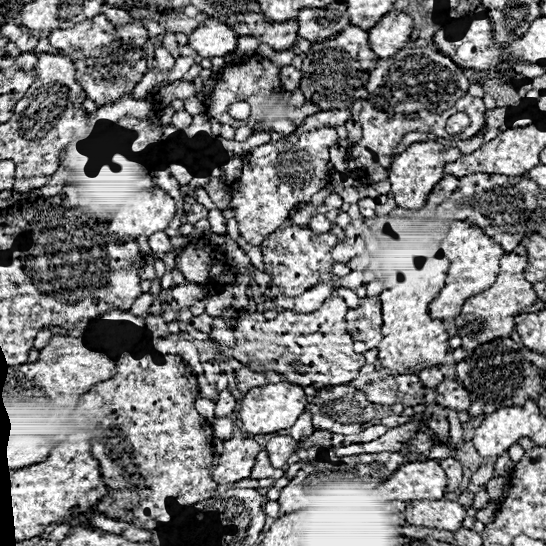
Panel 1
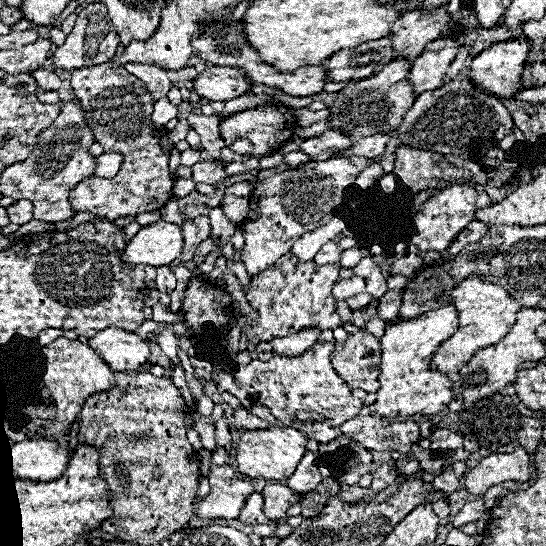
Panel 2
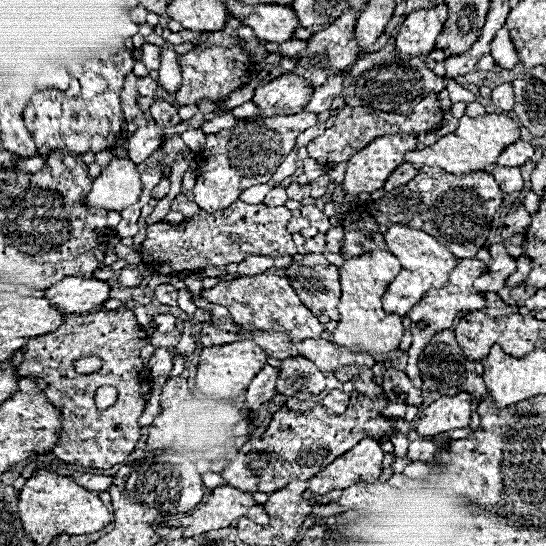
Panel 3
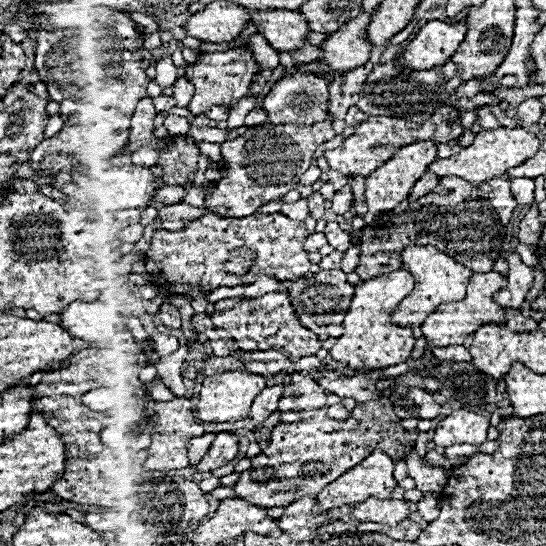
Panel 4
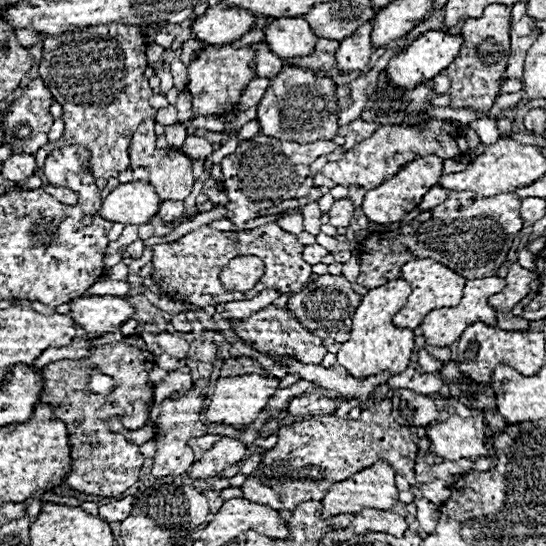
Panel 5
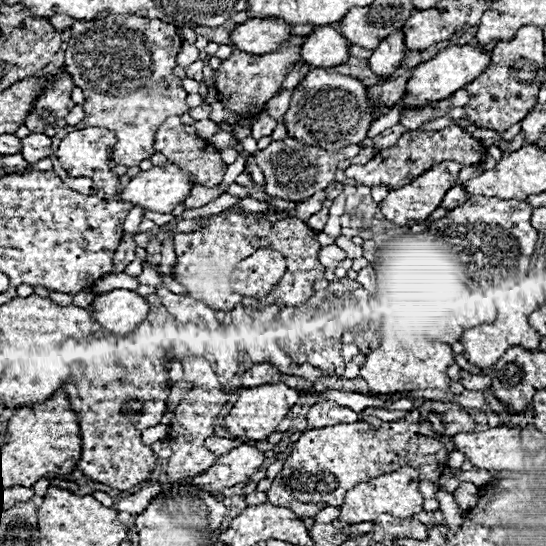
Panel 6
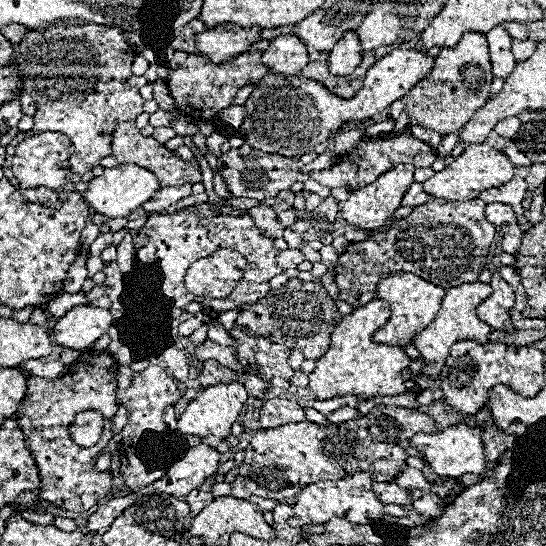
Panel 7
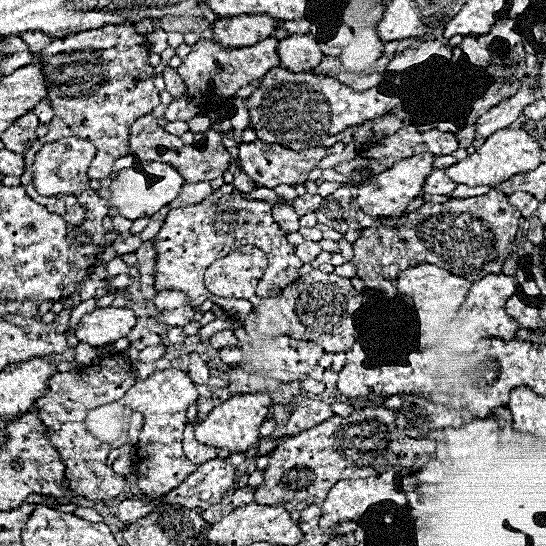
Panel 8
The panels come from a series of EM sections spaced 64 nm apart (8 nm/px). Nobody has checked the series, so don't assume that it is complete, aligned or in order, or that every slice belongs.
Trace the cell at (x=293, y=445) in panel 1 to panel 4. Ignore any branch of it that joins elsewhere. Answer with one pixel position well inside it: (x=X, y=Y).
(x=223, y=451)

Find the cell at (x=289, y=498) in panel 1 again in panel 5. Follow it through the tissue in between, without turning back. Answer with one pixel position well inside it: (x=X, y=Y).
(x=342, y=447)

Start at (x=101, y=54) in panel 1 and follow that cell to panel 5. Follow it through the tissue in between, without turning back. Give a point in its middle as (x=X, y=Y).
(x=81, y=70)

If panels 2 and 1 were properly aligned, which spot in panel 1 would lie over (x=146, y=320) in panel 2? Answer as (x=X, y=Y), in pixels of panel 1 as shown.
(x=145, y=294)

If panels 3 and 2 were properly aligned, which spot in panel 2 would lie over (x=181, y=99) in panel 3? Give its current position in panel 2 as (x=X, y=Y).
(x=226, y=159)

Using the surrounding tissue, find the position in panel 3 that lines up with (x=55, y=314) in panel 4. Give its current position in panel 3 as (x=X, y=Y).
(x=48, y=291)

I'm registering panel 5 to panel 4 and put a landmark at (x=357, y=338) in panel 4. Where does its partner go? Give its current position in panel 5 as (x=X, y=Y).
(x=361, y=341)

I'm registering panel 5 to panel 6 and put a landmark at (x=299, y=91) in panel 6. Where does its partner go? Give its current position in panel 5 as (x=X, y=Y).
(x=269, y=84)

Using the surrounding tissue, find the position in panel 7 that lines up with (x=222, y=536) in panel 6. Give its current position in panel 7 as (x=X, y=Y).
(x=189, y=533)

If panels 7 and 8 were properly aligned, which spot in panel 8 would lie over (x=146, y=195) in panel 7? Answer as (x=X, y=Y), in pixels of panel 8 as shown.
(x=166, y=194)

